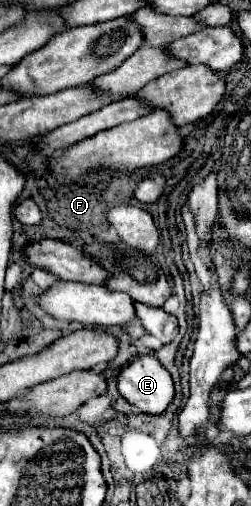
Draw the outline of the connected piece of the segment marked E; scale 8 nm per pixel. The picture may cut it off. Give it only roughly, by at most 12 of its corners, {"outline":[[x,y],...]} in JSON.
{"outline":[[153,355],[123,365],[117,387],[141,413],[163,415],[171,373]]}

